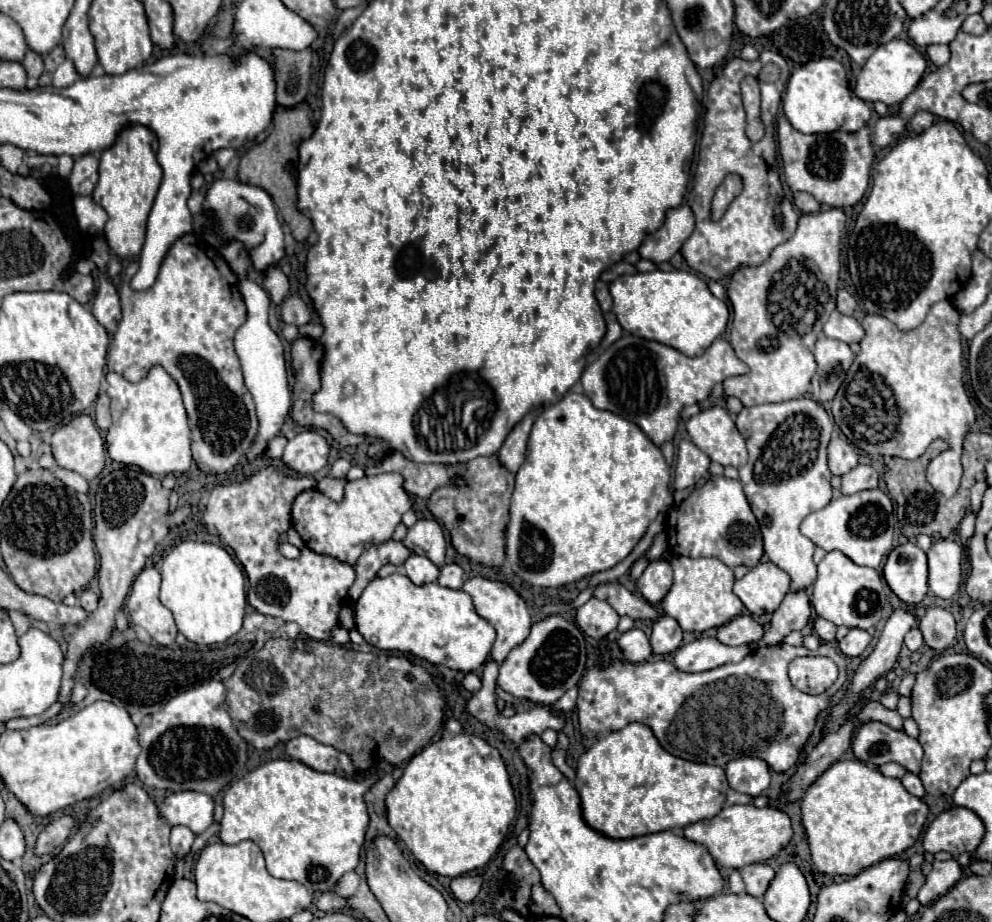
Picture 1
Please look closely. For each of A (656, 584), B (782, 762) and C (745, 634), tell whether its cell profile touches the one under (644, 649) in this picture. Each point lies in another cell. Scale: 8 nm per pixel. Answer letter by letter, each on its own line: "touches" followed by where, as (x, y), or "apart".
A: apart
B: touches (633, 662)
C: apart

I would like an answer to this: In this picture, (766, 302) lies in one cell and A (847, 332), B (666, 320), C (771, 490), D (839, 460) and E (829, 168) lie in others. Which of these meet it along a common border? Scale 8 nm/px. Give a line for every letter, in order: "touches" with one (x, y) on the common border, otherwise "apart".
A: touches (827, 320)
B: touches (728, 305)
C: touches (776, 402)
D: apart
E: touches (832, 207)

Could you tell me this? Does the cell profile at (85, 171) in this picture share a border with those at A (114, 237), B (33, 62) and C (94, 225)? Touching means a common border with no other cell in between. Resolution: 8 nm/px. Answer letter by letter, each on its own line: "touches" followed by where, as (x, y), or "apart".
A: touches (98, 174)
B: apart
C: touches (83, 195)

